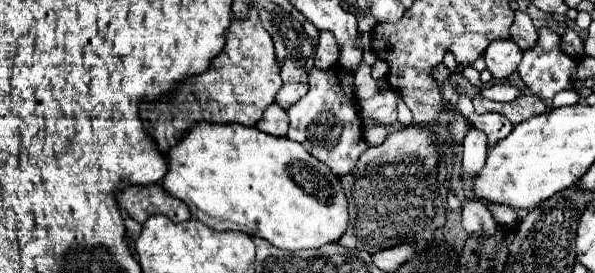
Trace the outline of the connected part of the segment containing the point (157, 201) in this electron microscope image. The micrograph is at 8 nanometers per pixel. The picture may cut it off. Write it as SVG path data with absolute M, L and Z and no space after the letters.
M132 185L126 191L118 193L118 203L138 223L144 223L150 215L166 215L174 223L182 223L192 217L186 203L168 195L160 185L152 187Z

